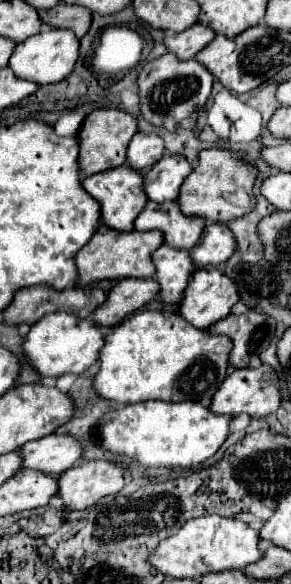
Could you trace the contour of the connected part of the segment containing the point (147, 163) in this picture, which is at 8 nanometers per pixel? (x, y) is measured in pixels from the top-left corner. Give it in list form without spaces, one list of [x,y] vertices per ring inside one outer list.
[[[136,133],[130,141],[130,147],[128,147],[128,165],[134,169],[148,169],[152,167],[156,161],[162,159],[166,147],[164,147],[164,141],[162,137],[150,133]]]

